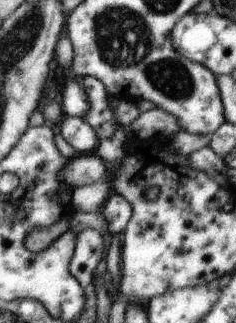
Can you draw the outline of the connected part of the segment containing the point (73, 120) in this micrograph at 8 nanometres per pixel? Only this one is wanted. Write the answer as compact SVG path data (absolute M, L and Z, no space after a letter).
M67 116L60 129L64 139L80 154L88 155L96 151L100 139L97 131L84 118Z

